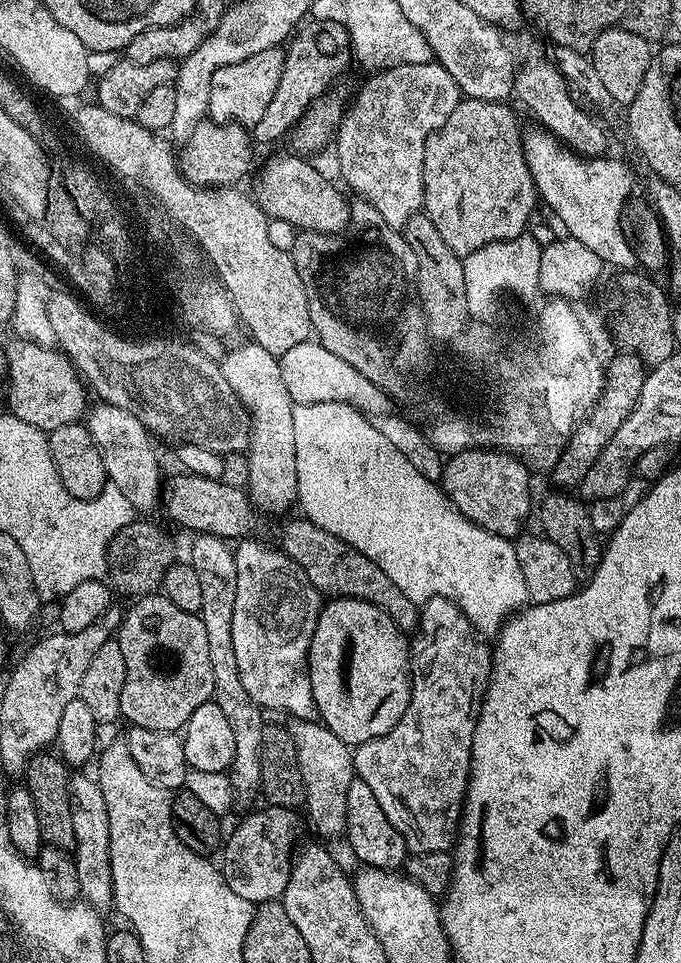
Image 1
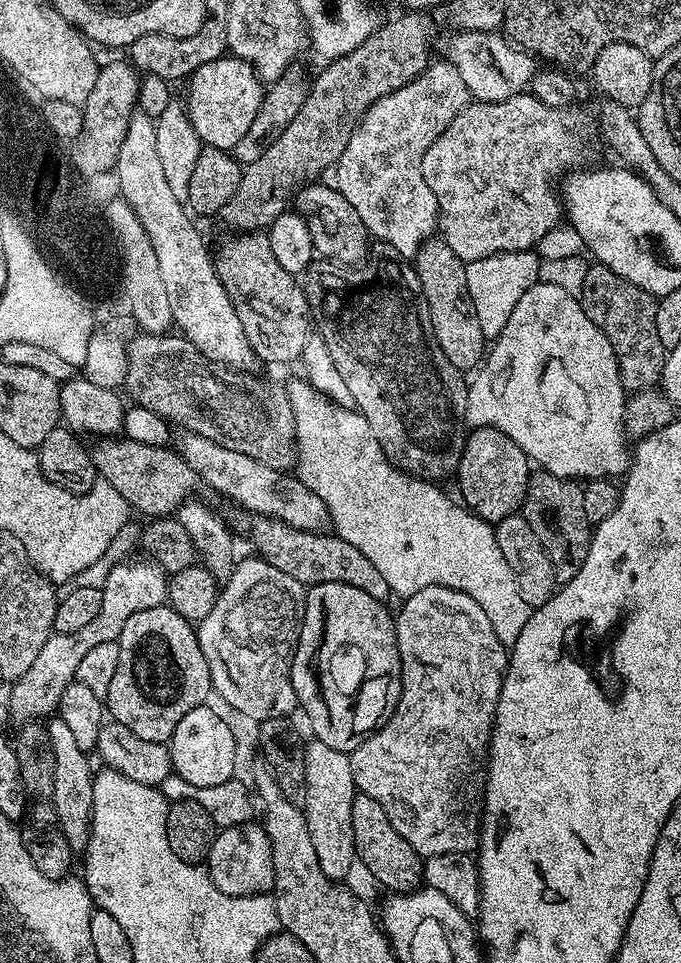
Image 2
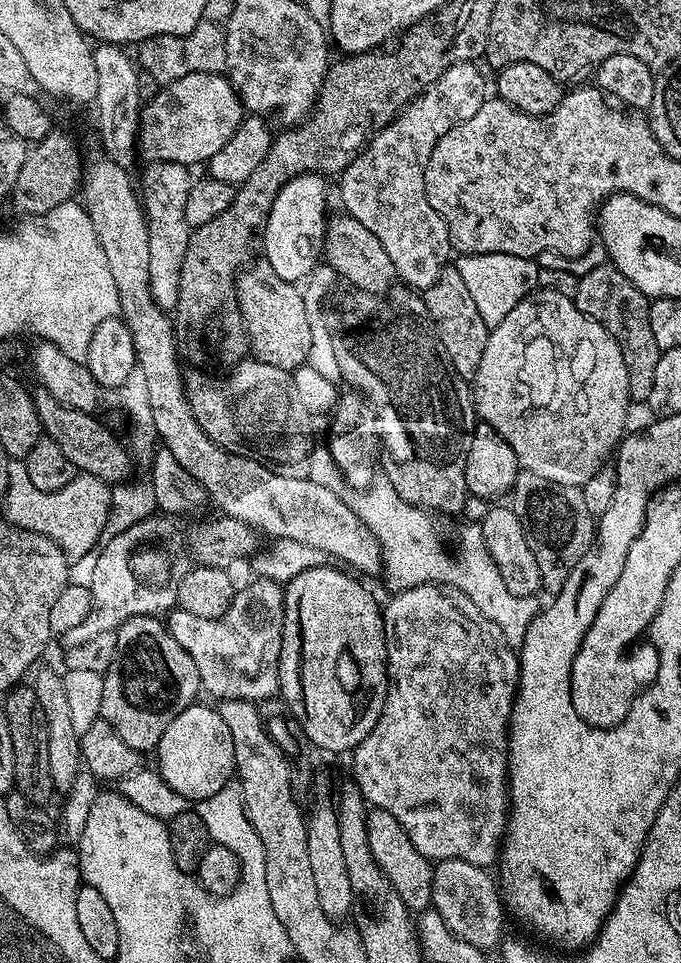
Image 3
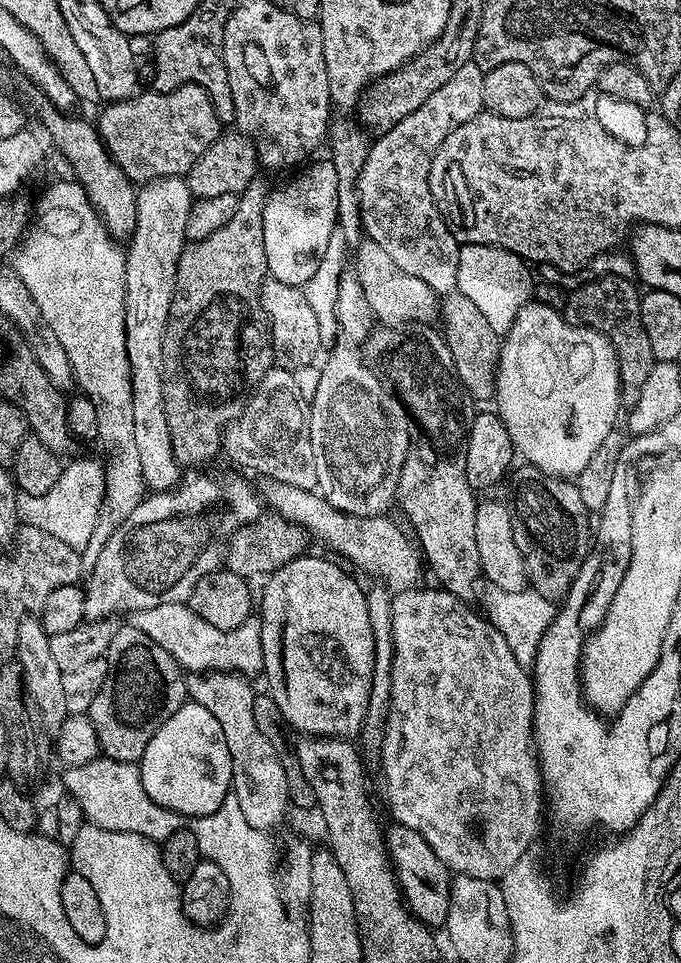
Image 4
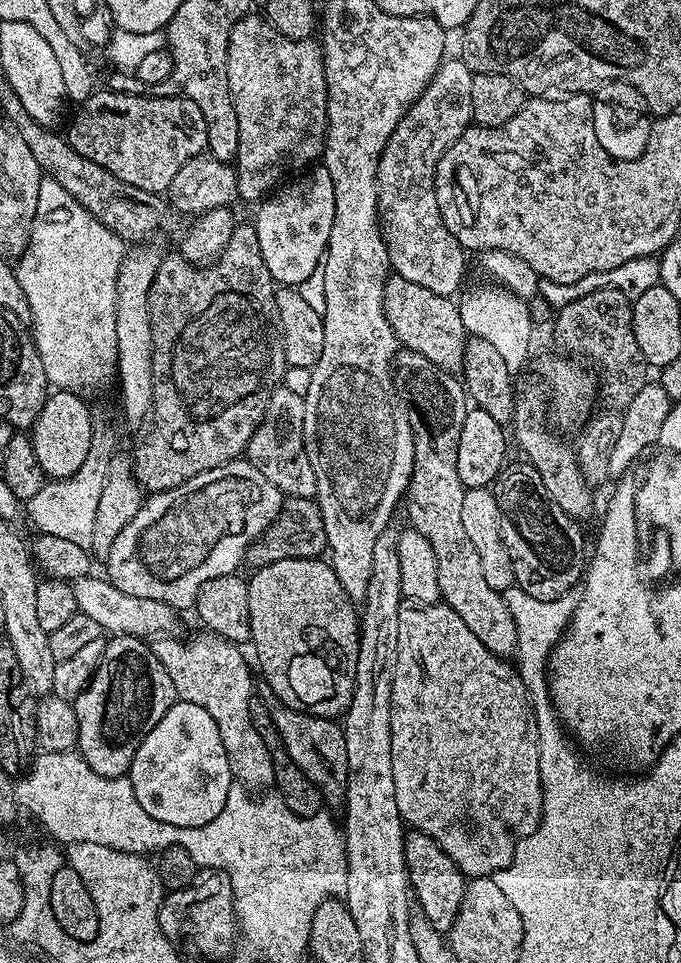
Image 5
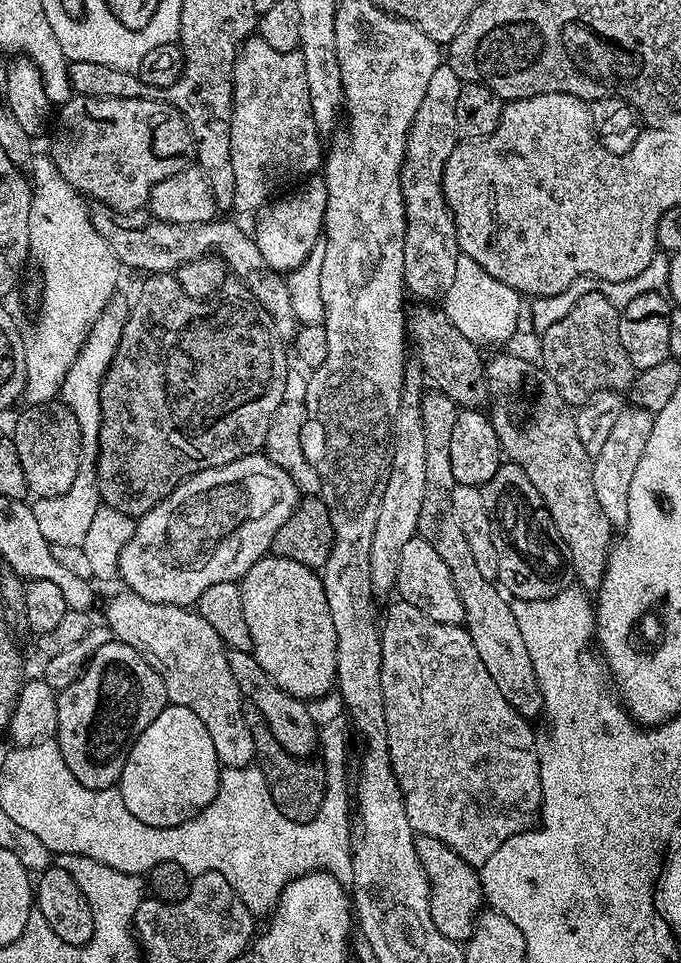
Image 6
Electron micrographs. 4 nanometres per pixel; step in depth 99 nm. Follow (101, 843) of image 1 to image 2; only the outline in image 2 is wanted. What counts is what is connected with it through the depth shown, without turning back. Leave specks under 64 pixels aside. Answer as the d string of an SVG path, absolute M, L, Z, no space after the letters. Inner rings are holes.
M58 718L47 721L46 731L52 740L54 750L54 778L52 779L52 794L50 803L56 807L55 823L60 833L70 842L73 850L87 849L90 830L92 829L92 807L94 806L94 786L92 778L94 773L88 761L89 753L78 746L77 740L73 737L66 722Z

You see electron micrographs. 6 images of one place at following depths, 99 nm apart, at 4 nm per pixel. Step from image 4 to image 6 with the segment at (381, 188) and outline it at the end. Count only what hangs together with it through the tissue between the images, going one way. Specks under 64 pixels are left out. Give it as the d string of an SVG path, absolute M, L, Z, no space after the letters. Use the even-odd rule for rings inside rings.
M441 62L438 70L434 70L430 83L426 85L426 98L422 98L422 106L418 106L418 114L414 114L414 122L408 131L408 141L404 151L404 161L400 167L400 185L406 210L406 230L404 231L404 286L409 293L421 296L421 301L439 301L450 290L454 283L454 270L458 270L458 258L462 255L460 243L456 240L456 227L448 203L444 197L444 167L455 150L458 137L456 135L456 111L462 81L458 74L446 62Z

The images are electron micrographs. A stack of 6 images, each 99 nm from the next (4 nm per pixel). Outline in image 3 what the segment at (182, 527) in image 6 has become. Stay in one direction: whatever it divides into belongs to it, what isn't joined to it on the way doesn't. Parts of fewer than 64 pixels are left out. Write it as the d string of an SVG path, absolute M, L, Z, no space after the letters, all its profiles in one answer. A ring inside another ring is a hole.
M156 514L130 526L130 530L124 530L99 549L100 557L90 579L92 609L74 630L66 630L62 640L68 648L82 646L82 642L98 638L98 634L115 632L135 616L159 617L177 607L178 586L188 573L190 553L185 533L180 533L176 524L179 523L173 517Z

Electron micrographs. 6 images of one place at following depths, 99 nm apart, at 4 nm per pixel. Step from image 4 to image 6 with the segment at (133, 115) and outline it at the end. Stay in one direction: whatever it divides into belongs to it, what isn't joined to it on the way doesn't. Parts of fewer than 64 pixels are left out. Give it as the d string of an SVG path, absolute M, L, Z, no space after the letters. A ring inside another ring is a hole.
M73 95L72 99L68 100L59 109L60 121L56 124L56 133L52 136L52 153L50 159L52 165L60 171L62 178L70 187L75 188L80 193L81 197L89 198L93 196L93 201L105 204L106 207L112 209L113 212L127 214L143 209L148 203L149 196L152 195L152 188L158 182L162 182L166 178L170 178L174 174L178 174L182 169L189 167L189 157L193 155L194 145L192 143L192 131L188 125L188 120L180 111L173 108L171 104L165 104L163 99L150 100L141 98L141 100L131 100L131 95L125 96L86 96Z

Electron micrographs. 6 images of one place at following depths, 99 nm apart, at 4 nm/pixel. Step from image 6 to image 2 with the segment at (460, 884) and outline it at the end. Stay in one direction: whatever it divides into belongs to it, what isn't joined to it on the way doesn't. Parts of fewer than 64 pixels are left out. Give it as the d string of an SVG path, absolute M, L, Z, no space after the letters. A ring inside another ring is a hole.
M358 794L354 798L354 810L350 810L350 826L354 826L354 846L356 847L357 861L381 884L387 891L392 894L402 892L414 892L421 887L424 878L424 860L394 830L394 822L386 818L386 810L374 802L374 798Z

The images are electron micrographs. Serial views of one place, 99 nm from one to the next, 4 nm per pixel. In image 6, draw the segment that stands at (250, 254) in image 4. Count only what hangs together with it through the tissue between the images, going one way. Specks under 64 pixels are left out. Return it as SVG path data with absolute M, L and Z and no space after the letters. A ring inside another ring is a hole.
M158 272L147 277L148 280L140 288L140 297L134 300L128 313L128 320L124 324L122 330L122 338L120 339L120 345L116 351L116 358L110 362L108 367L108 373L104 376L104 381L100 387L100 452L96 455L96 479L100 486L100 499L105 505L112 505L115 508L125 512L128 516L133 518L139 518L147 514L147 512L154 506L158 506L158 502L162 502L162 498L166 498L175 490L176 487L182 481L189 480L194 474L198 474L202 470L207 468L217 468L223 464L229 464L237 460L239 456L254 456L257 455L263 449L266 438L270 434L270 422L274 418L274 414L278 410L278 406L283 404L284 394L283 390L286 389L286 376L290 369L290 362L288 362L288 356L284 353L286 348L285 341L280 339L280 335L277 334L276 328L272 325L272 319L266 309L264 309L259 302L252 297L251 292L244 287L240 282L226 282L220 288L220 291L215 296L210 297L208 300L199 300L198 298L190 298L190 294L186 294L186 290L182 290L182 286L179 281L176 280L175 275L167 272Z

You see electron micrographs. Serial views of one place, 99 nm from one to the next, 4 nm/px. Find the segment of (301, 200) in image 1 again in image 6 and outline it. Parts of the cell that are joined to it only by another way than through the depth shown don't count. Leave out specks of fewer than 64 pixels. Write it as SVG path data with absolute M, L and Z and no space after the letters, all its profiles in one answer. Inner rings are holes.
M420 306L410 316L410 340L416 343L418 363L427 379L432 380L439 391L444 392L461 409L483 409L489 403L488 377L485 357L480 357L481 349L472 343L443 310L436 306Z

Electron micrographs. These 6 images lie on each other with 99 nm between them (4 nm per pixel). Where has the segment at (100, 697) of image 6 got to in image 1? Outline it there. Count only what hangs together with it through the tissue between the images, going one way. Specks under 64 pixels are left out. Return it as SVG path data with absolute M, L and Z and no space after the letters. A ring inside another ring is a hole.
M163 594L141 596L129 612L123 613L118 629L122 646L122 658L126 658L126 682L122 682L120 715L134 728L166 730L179 733L184 723L198 710L198 706L209 703L215 697L214 666L210 662L210 642L206 642L206 626L199 615L178 610Z

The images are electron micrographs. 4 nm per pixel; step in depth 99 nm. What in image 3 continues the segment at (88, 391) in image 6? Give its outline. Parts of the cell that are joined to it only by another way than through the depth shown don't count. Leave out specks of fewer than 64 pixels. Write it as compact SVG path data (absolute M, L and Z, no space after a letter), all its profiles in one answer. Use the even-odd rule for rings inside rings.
M12 462L8 465L8 493L2 502L3 515L8 523L28 532L37 532L52 540L64 555L69 558L84 556L92 547L100 544L102 526L112 505L112 488L103 484L98 478L77 474L61 492L38 490L30 482L23 462Z

